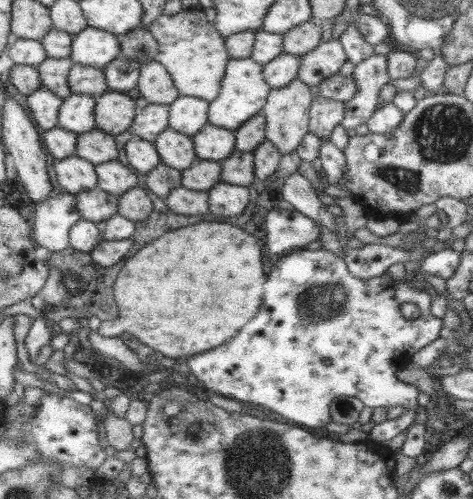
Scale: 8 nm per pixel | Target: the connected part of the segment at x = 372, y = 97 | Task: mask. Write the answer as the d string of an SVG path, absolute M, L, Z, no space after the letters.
M376 53L368 55L364 61L355 66L351 75L355 82L354 96L345 102L344 129L356 129L366 121L381 106L378 97L380 89L390 79L387 75L387 55Z

